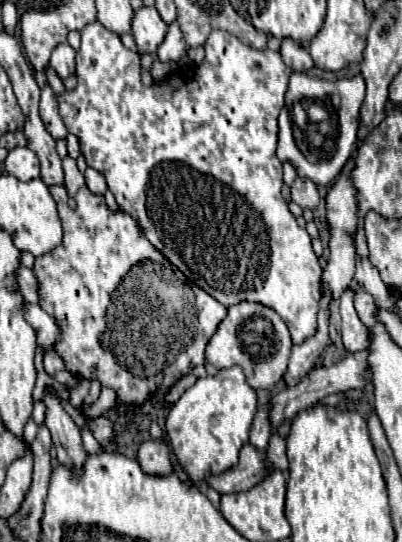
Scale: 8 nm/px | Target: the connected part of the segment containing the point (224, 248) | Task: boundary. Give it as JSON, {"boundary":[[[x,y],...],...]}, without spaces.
{"boundary":[[[92,22],[82,28],[82,44],[76,52],[76,78],[78,86],[74,90],[66,90],[58,96],[60,116],[68,128],[68,132],[76,134],[80,138],[82,154],[86,156],[88,166],[96,168],[106,176],[108,188],[116,196],[116,202],[120,210],[132,214],[132,218],[138,220],[144,236],[174,264],[178,266],[186,278],[200,288],[204,288],[210,296],[214,296],[220,304],[232,306],[242,300],[260,302],[264,306],[274,308],[282,320],[286,322],[292,342],[304,342],[310,334],[316,330],[316,312],[318,312],[318,300],[320,300],[320,274],[322,268],[318,264],[318,256],[312,250],[310,236],[304,228],[296,224],[294,214],[288,210],[288,202],[282,198],[282,162],[276,158],[276,142],[278,142],[278,112],[284,106],[284,94],[288,90],[288,78],[292,70],[282,62],[278,52],[272,52],[268,48],[256,50],[246,44],[242,44],[238,38],[224,30],[214,30],[206,44],[206,58],[198,66],[198,82],[196,78],[188,76],[172,76],[168,78],[168,84],[154,84],[144,86],[140,80],[140,56],[136,52],[130,52],[124,48],[118,34],[106,30],[100,22]]]}

